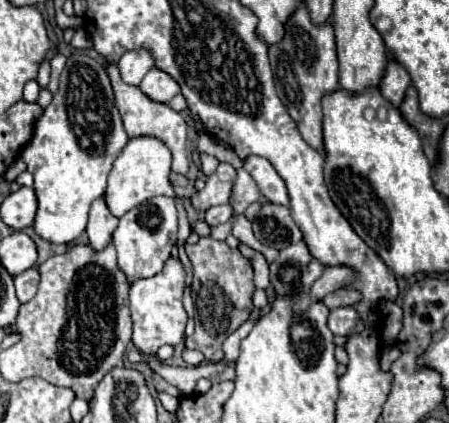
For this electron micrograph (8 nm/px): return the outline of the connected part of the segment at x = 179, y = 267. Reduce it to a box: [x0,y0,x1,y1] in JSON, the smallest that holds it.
[129,258,187,352]

